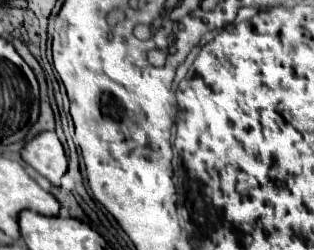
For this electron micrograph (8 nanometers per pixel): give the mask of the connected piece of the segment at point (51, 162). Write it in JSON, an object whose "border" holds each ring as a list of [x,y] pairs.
{"border":[[[54,131],[40,133],[32,141],[28,141],[22,149],[22,159],[52,185],[60,185],[60,177],[66,173],[68,167],[64,147]]]}

